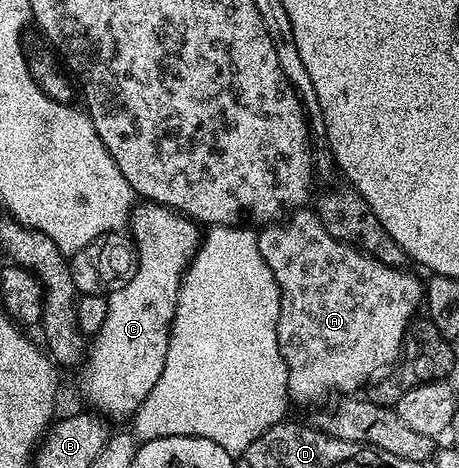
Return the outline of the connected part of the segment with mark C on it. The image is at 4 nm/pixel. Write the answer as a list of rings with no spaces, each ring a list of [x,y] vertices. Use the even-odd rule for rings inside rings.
[[[142,203],[131,212],[129,232],[134,232],[133,244],[138,250],[138,270],[132,279],[117,286],[106,297],[108,316],[104,319],[104,327],[93,334],[88,345],[88,356],[81,366],[82,381],[86,384],[86,393],[97,412],[107,418],[126,417],[138,412],[138,409],[148,399],[148,391],[156,387],[156,379],[160,379],[160,371],[164,371],[164,359],[168,359],[168,339],[170,325],[176,315],[178,296],[182,286],[182,277],[186,273],[194,254],[200,244],[200,229],[191,218],[177,213],[163,205]]]

